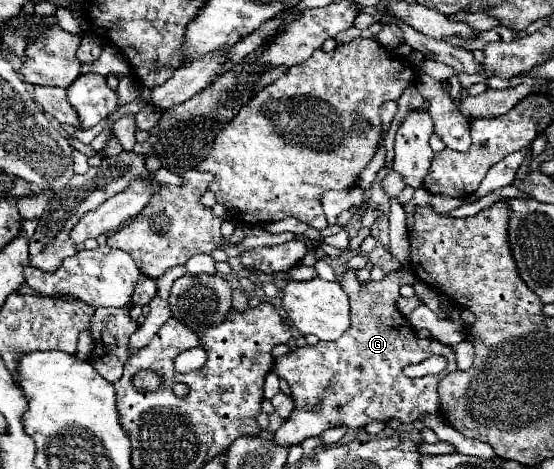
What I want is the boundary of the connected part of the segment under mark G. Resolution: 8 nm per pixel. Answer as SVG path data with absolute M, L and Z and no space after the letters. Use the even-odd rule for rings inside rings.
M400 268L396 272L390 272L380 282L374 282L374 280L360 282L356 276L356 270L346 270L338 282L350 298L350 318L352 318L350 328L334 342L318 342L316 346L296 348L284 356L278 356L276 366L272 368L272 372L276 372L280 378L284 378L288 382L288 386L292 390L292 398L294 398L294 410L292 410L290 418L286 418L282 422L282 426L272 436L280 444L300 444L304 438L318 436L324 430L334 428L334 426L360 430L374 420L378 420L378 422L398 420L402 424L410 424L424 414L436 414L436 412L440 412L438 384L444 376L458 370L456 354L454 354L452 346L448 346L436 338L418 338L412 324L398 310L400 286L418 282L418 278L410 270ZM434 354L442 354L450 362L450 366L442 374L424 376L424 378L406 378L402 374L404 366L418 364Z

